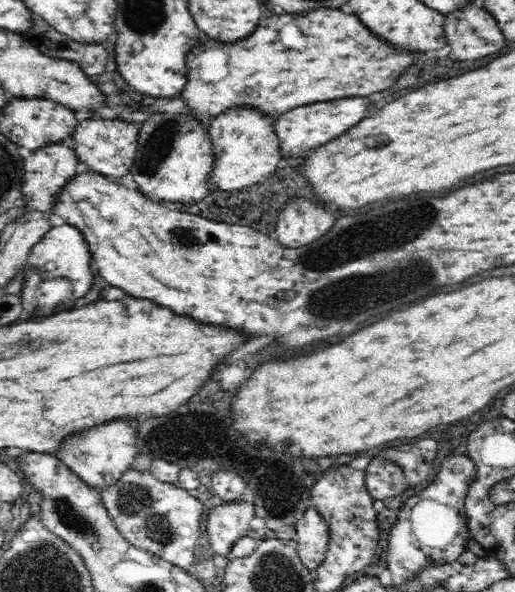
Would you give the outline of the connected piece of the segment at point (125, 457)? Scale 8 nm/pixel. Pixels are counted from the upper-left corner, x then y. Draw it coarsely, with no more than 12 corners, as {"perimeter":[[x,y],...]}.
{"perimeter":[[125,418],[65,438],[56,457],[85,484],[116,484],[135,457]]}

